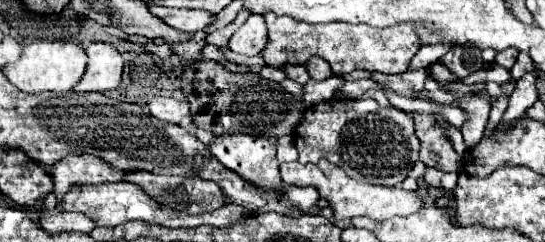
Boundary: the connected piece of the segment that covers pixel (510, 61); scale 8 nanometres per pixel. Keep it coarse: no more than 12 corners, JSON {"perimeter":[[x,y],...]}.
{"perimeter":[[516,48],[496,54],[496,64],[510,70],[518,58]]}

